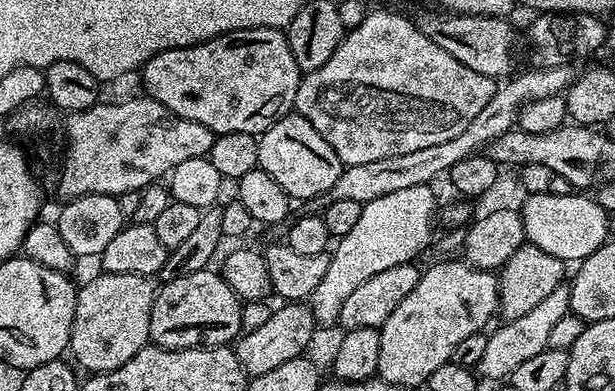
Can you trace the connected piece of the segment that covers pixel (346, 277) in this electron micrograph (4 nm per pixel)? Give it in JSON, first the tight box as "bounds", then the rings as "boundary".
{"bounds":[307,185,439,328],"boundary":[[[432,185],[402,188],[400,192],[379,196],[379,200],[362,205],[355,228],[351,228],[347,236],[336,239],[329,254],[327,273],[307,300],[318,327],[324,328],[332,322],[333,325],[340,323],[343,300],[347,300],[347,296],[351,296],[359,284],[371,280],[371,276],[376,276],[378,272],[395,268],[395,264],[413,262],[416,254],[420,255],[429,246],[435,234],[433,218],[435,222],[439,210],[439,205],[433,199],[433,189]]]}

